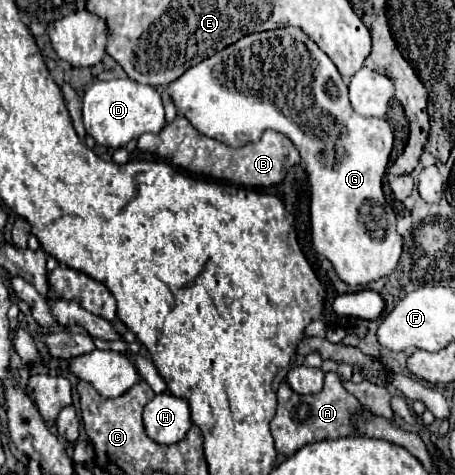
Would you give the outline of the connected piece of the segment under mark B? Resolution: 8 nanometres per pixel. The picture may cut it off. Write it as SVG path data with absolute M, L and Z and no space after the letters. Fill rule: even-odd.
M176 117L172 123L164 125L160 133L144 133L138 139L138 147L144 151L152 151L162 157L166 163L180 167L192 175L206 175L214 179L232 181L244 187L270 187L280 183L286 177L286 171L300 163L300 155L292 141L276 131L264 131L262 139L256 143L248 143L244 147L232 149L220 141L214 141L202 133L198 133L186 117Z

